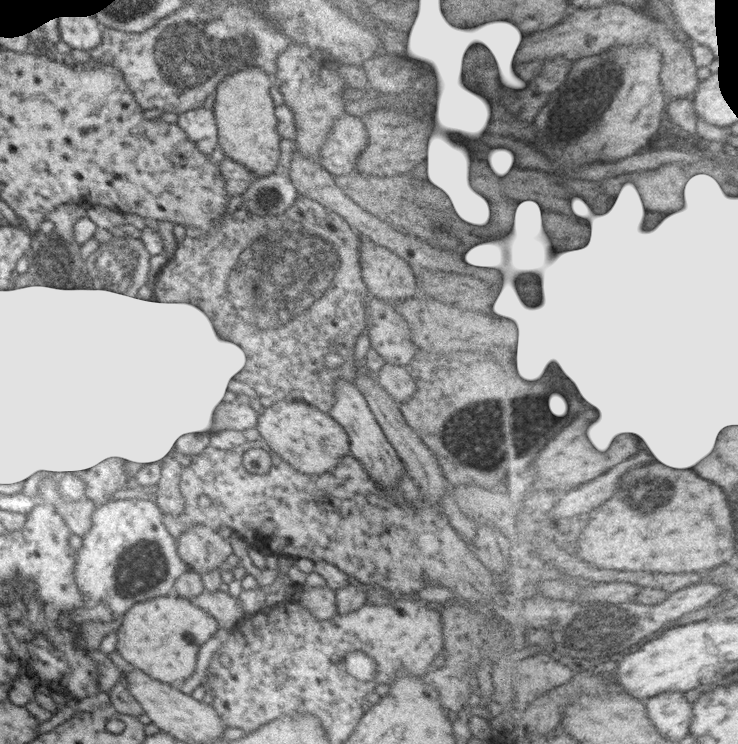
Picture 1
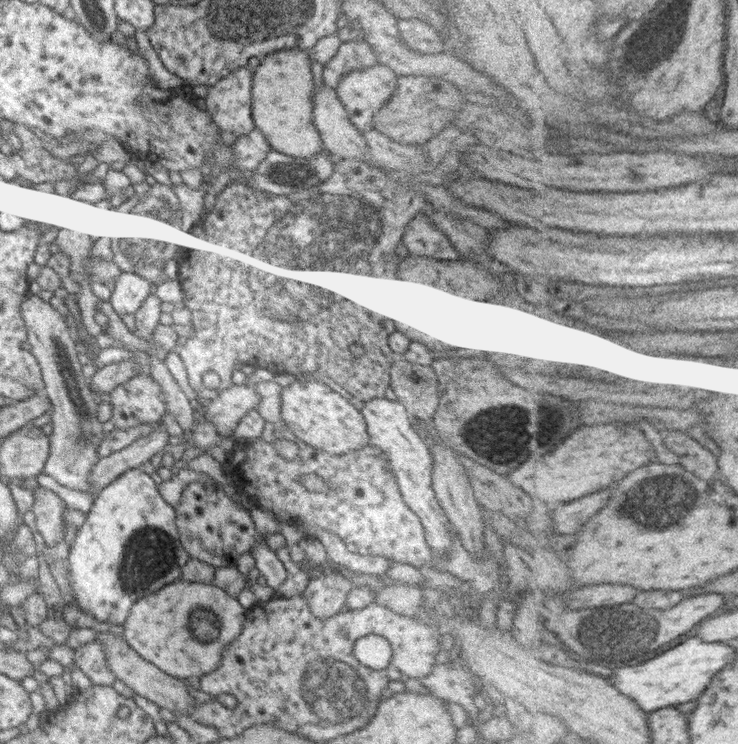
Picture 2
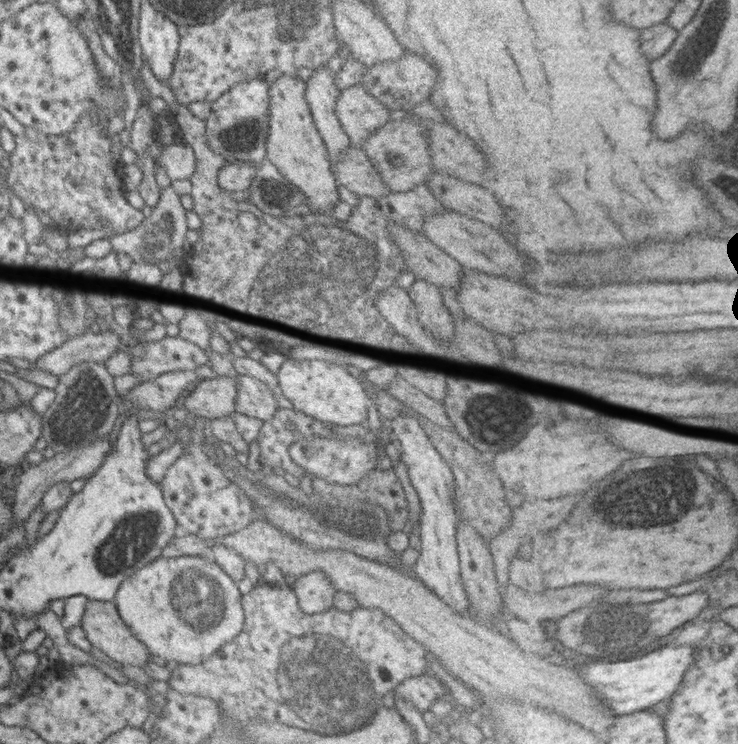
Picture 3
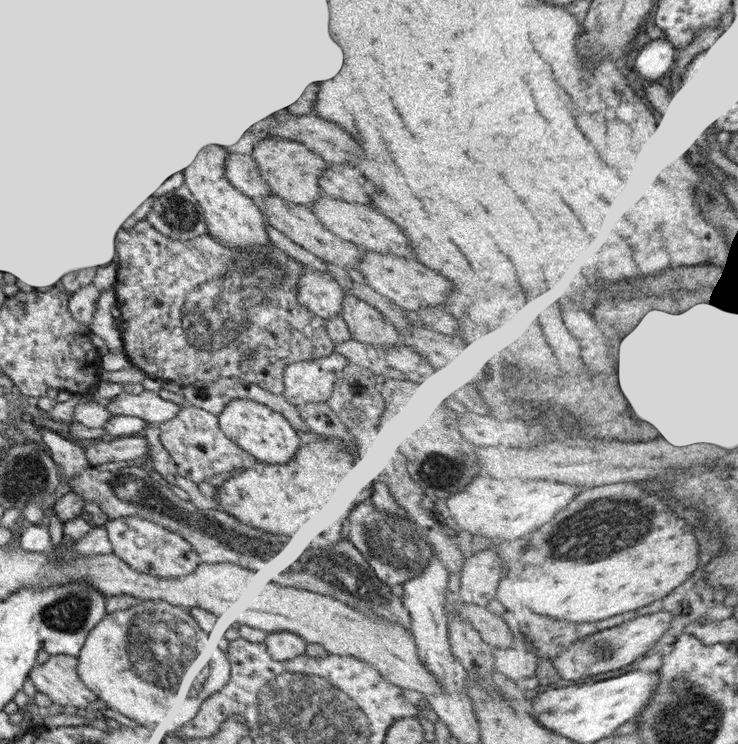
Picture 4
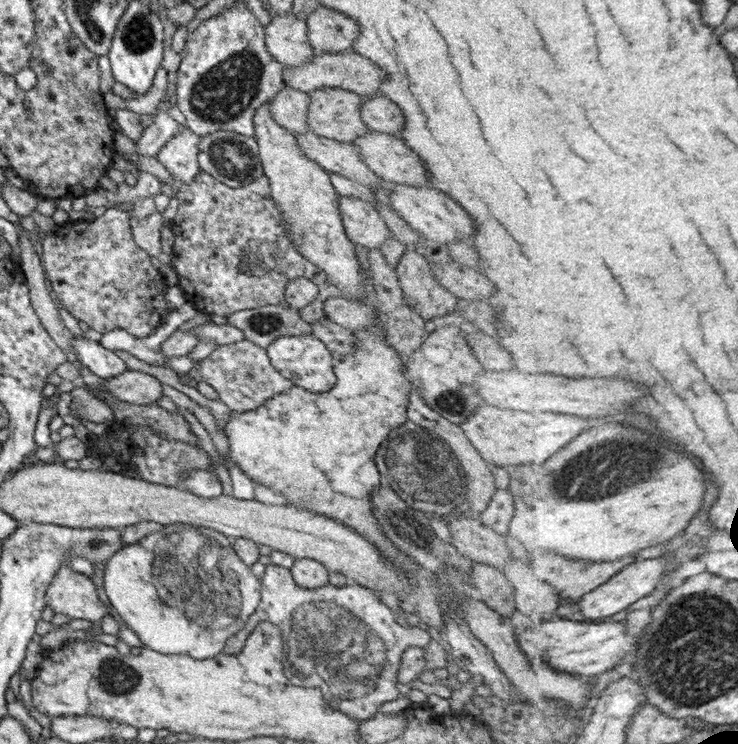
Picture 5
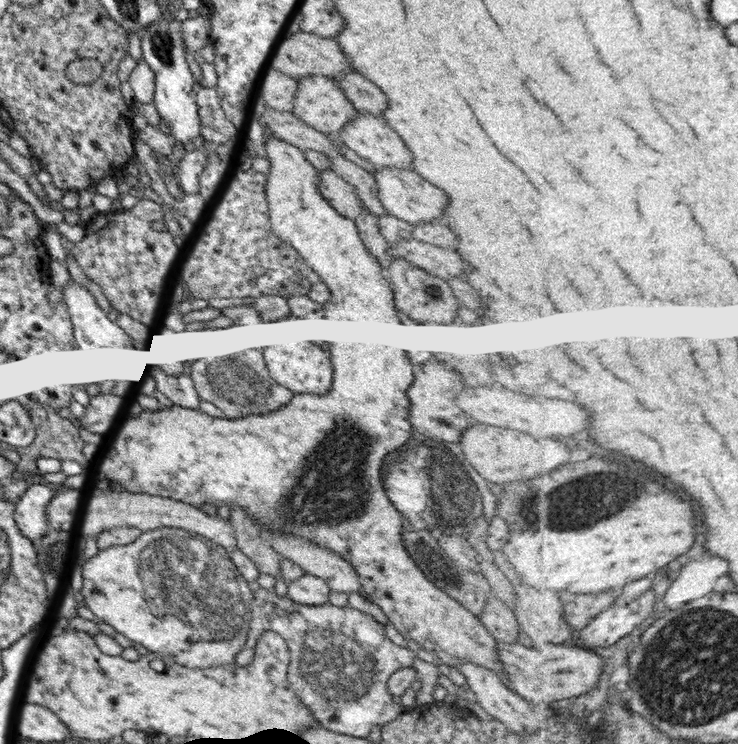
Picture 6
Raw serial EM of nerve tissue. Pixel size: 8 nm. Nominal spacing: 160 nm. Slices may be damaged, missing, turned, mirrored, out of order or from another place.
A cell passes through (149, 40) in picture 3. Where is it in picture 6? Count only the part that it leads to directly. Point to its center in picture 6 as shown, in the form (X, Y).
(162, 45)

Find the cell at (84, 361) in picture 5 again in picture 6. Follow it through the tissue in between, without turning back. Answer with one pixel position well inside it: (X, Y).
(94, 332)

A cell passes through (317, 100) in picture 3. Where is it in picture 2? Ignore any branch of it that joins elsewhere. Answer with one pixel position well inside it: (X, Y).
(331, 120)

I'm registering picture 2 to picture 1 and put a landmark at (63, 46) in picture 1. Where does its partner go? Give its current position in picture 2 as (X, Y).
(110, 7)

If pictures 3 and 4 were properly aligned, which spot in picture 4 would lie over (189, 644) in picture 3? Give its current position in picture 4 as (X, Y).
(166, 694)

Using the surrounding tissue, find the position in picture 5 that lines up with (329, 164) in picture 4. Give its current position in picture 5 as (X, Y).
(395, 109)

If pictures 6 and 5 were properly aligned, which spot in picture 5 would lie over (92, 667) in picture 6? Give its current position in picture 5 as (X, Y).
(103, 666)

